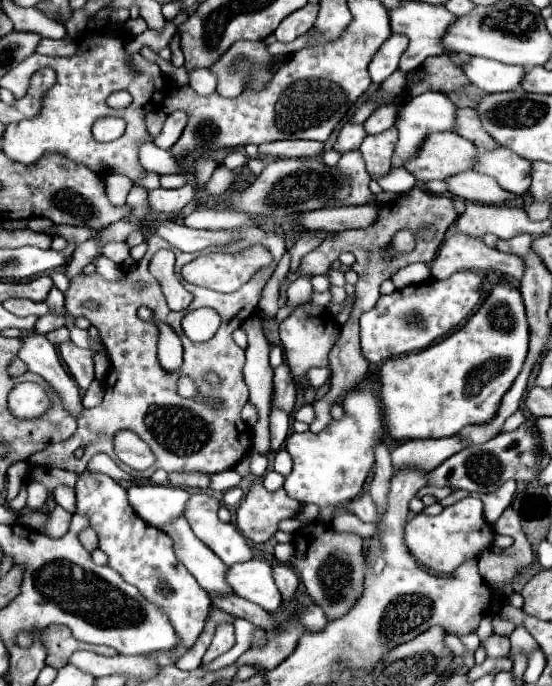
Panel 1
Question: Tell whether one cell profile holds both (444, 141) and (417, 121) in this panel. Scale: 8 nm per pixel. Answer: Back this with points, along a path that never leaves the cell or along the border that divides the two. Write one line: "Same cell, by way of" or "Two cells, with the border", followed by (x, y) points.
Two cells, with the border (406, 162), (411, 159), (411, 156), (415, 155), (415, 152), (418, 152), (419, 146), (427, 139), (428, 135), (431, 135), (433, 132), (454, 131)

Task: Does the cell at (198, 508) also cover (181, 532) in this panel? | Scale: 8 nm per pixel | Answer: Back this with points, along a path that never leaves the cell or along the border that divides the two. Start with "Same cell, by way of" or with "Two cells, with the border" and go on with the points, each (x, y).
Two cells, with the border (184, 515), (195, 536), (203, 544), (206, 544), (228, 567)

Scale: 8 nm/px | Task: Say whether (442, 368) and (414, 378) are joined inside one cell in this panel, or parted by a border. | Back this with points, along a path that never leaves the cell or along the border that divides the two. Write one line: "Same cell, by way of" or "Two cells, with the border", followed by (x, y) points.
Same cell, by way of (427, 369)

